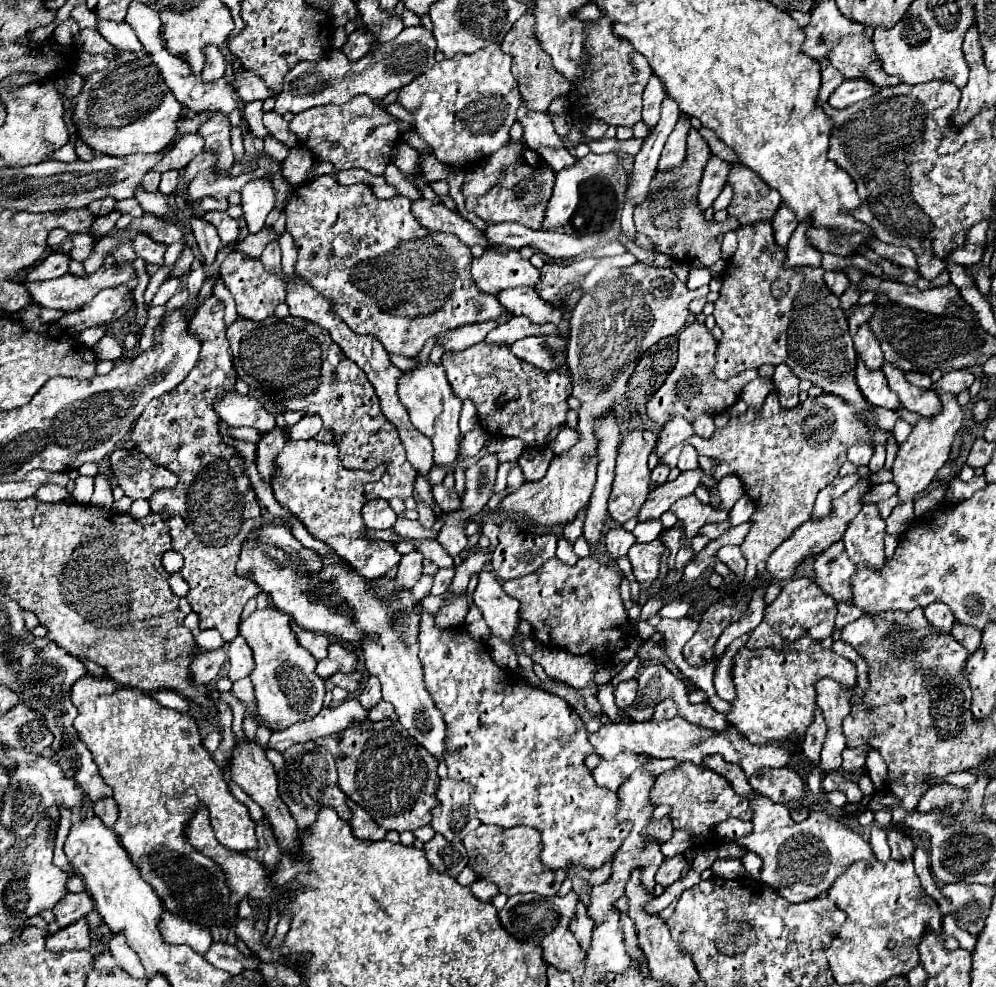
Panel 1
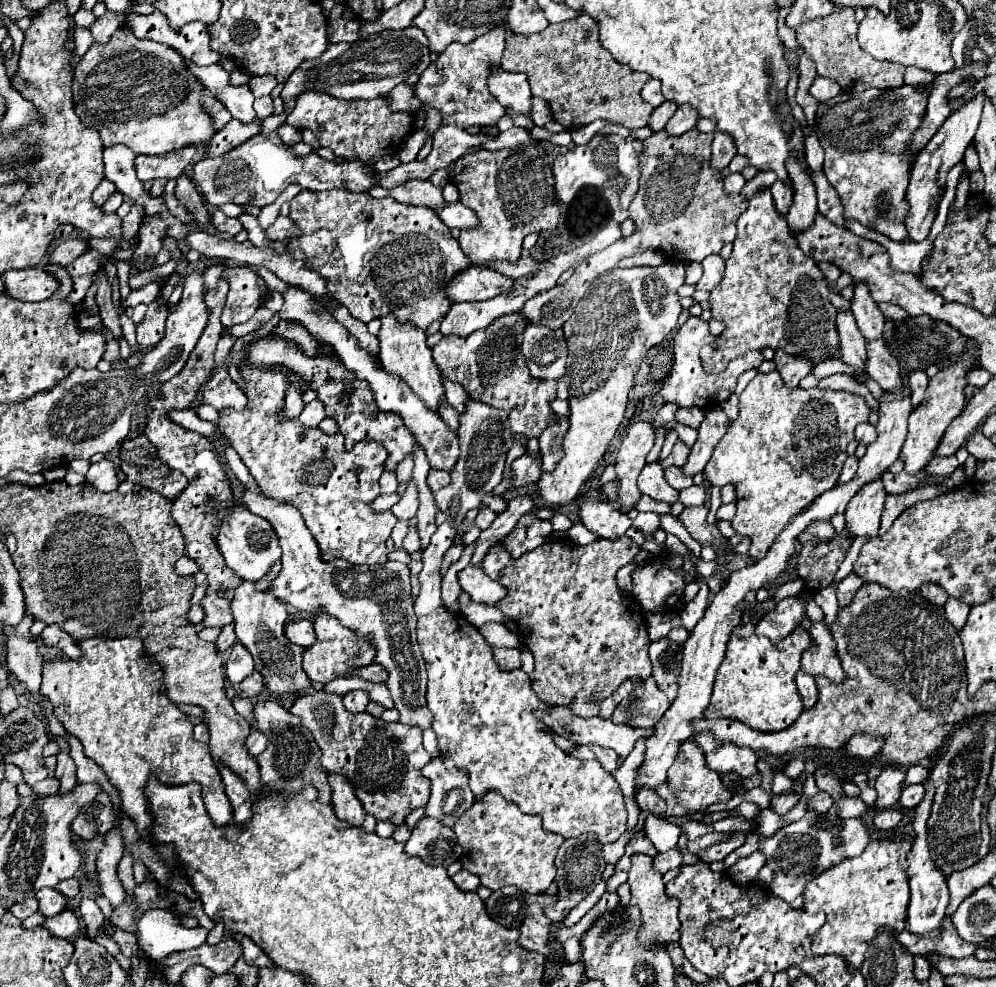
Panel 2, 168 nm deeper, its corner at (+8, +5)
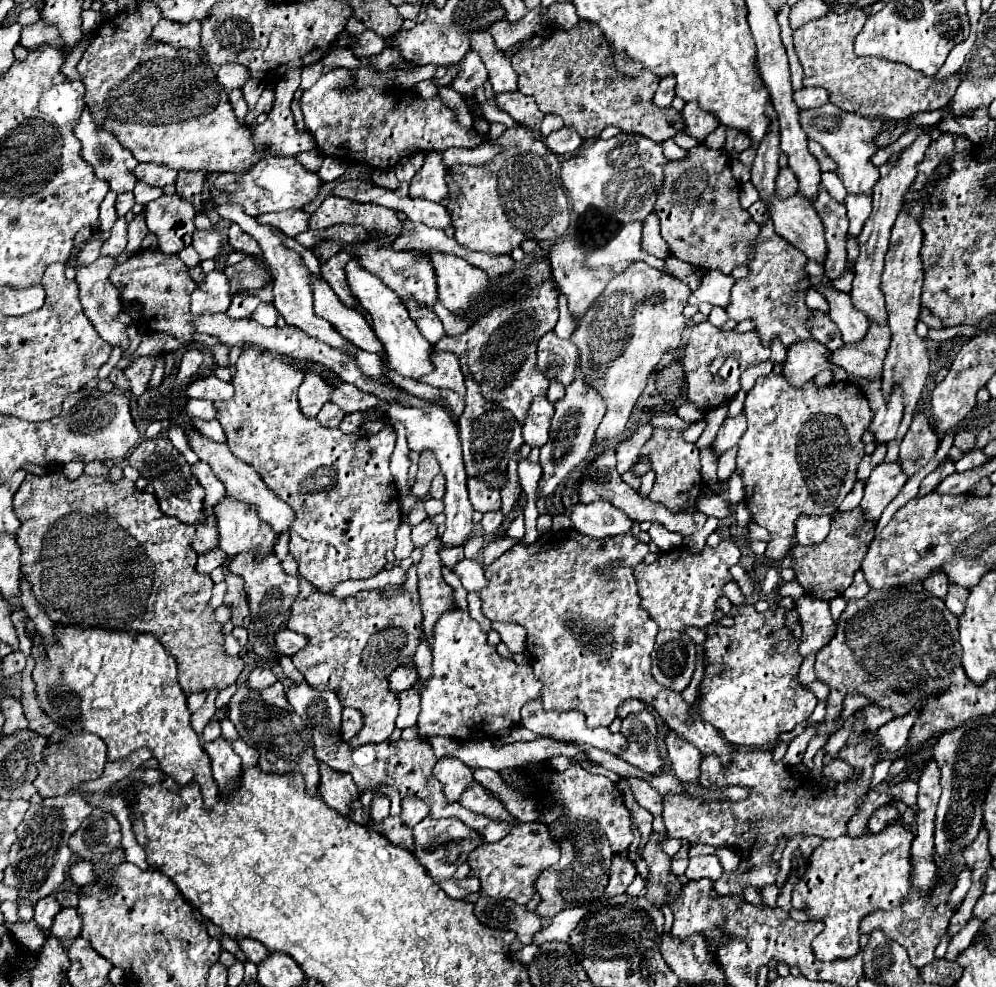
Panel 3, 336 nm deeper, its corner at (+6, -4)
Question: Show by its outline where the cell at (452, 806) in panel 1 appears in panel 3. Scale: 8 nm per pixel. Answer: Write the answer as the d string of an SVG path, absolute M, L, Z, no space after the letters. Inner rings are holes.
M443 757L433 767L433 777L443 783L443 793L447 801L459 803L463 791L473 783L473 769L463 765L457 757Z

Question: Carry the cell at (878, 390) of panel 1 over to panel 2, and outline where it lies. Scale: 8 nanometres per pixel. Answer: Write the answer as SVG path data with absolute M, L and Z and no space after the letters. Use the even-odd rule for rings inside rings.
M837 310L837 332L841 346L841 360L857 370L859 376L865 376L865 338L857 328L851 310Z

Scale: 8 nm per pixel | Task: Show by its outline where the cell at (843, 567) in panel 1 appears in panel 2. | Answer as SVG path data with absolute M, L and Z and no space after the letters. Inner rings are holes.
M821 520L821 522L813 522L813 524L809 524L809 526L807 526L807 532L803 532L803 536L797 536L797 538L799 538L799 542L803 544L803 542L809 542L809 540L831 538L833 532L835 532L835 530L833 530L831 522Z

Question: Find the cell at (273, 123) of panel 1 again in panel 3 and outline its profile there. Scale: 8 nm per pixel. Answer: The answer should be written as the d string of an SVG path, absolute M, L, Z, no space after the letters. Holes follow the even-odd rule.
M313 149L313 151L309 151L309 153L299 153L295 159L297 159L305 169L309 169L309 171L315 173L315 171L319 169L323 157L325 157L325 155L323 155L319 149Z

